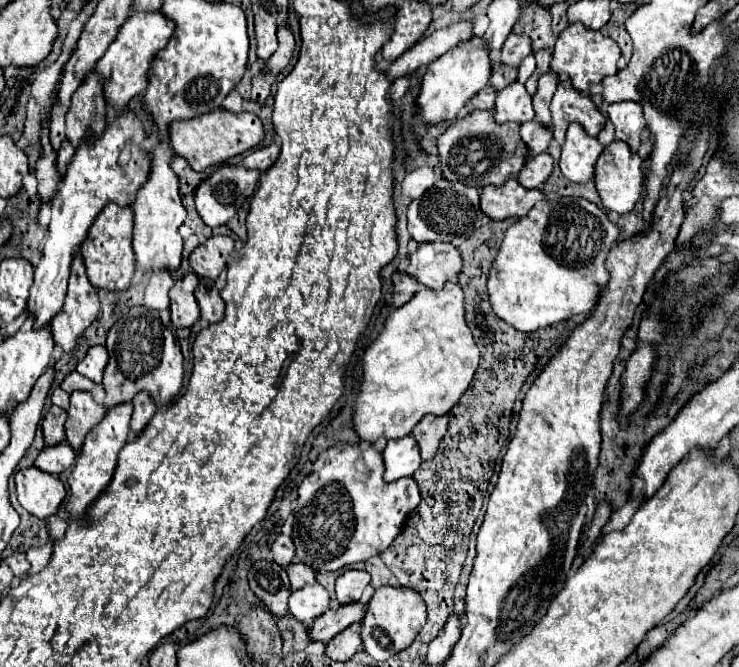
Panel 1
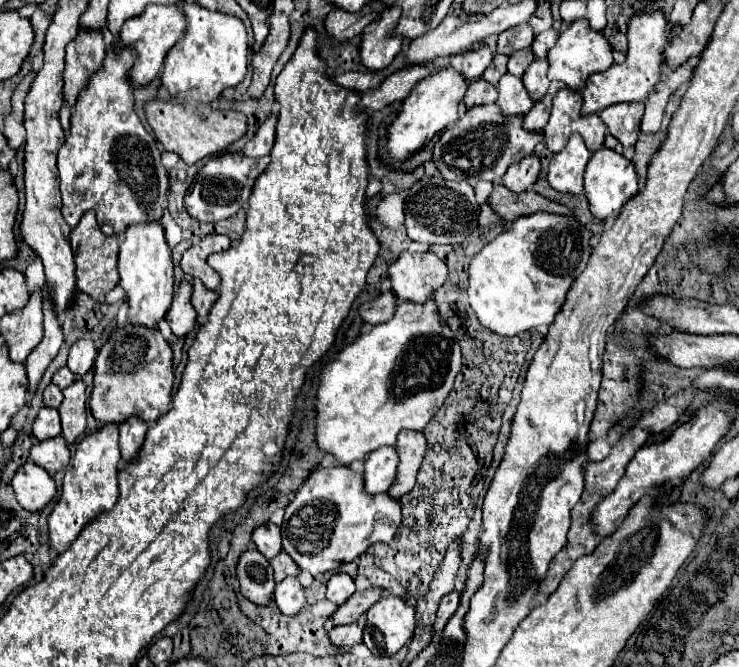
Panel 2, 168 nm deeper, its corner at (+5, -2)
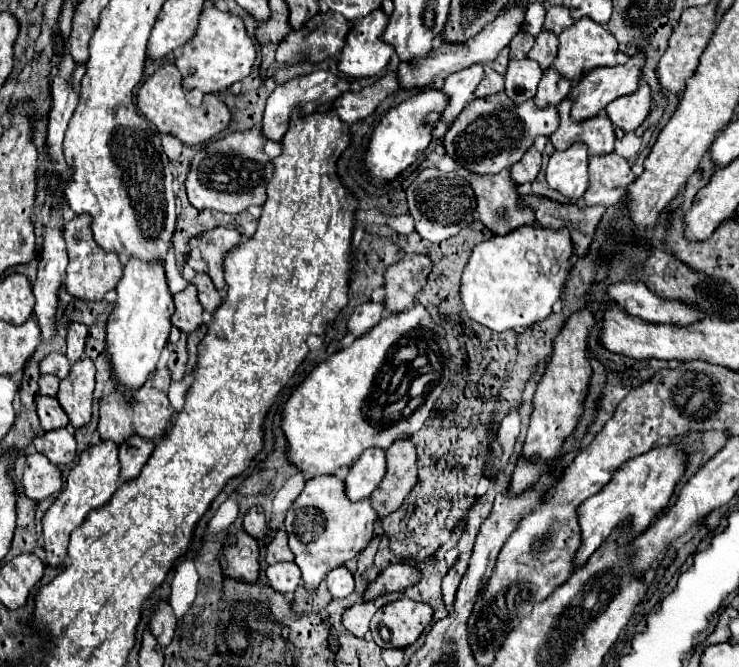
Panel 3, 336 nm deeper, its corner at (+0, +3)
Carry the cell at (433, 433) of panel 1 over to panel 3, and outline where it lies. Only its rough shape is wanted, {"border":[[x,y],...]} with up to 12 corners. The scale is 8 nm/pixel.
{"border":[[416,445],[386,449],[386,477],[370,495],[376,513],[396,511],[416,483]]}

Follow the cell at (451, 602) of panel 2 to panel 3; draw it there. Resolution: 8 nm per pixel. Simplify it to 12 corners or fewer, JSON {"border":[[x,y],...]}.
{"border":[[458,559],[442,581],[444,605],[452,609],[466,559]]}

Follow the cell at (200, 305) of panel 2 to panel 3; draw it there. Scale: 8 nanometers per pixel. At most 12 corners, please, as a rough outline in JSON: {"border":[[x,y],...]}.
{"border":[[206,273],[192,279],[204,311],[222,303],[212,279]]}

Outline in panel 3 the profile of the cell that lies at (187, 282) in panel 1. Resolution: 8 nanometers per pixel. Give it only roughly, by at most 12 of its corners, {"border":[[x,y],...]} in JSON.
{"border":[[190,283],[174,295],[172,325],[192,333],[202,325],[202,305]]}

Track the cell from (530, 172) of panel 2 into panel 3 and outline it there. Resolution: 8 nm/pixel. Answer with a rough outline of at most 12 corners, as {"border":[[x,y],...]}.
{"border":[[534,147],[514,167],[516,185],[532,183],[540,171],[542,155]]}

